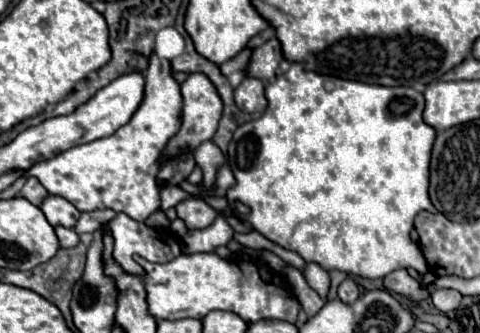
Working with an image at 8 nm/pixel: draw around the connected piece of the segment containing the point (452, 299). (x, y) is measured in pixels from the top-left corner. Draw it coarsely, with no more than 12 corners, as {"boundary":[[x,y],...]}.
{"boundary":[[437,289],[433,305],[441,311],[453,311],[463,295],[453,289]]}

